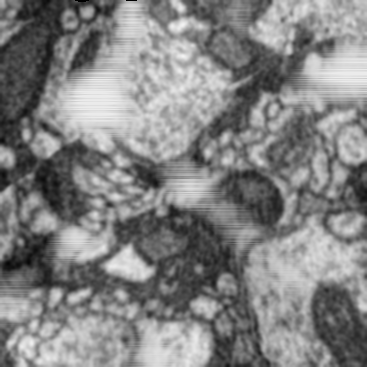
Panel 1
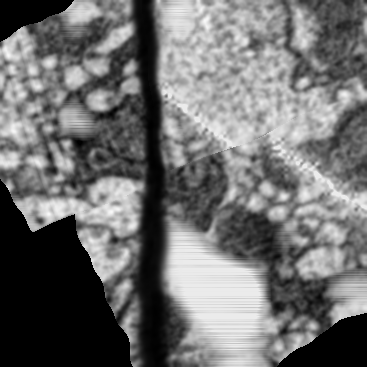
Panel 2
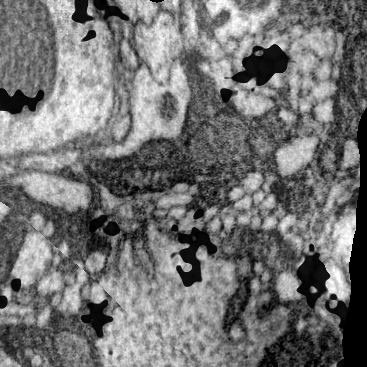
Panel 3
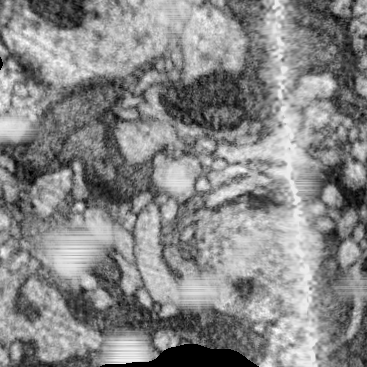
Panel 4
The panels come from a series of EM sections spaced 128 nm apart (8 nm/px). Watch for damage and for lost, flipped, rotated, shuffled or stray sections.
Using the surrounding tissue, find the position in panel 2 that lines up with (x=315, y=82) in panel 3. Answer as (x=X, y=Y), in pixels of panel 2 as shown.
(x=28, y=75)

